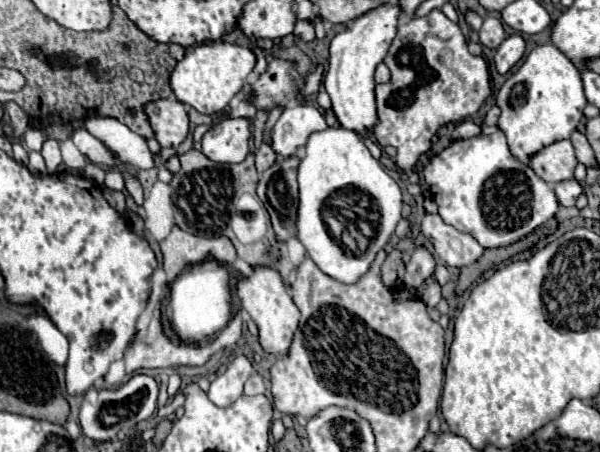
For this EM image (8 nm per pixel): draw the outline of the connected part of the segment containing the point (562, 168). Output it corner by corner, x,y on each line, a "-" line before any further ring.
567,139
541,149
531,159
531,169
551,185
565,179
573,179
575,167
577,167
577,157
571,141

